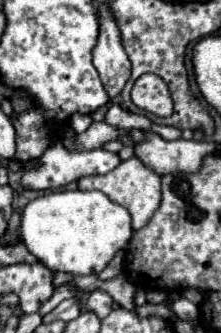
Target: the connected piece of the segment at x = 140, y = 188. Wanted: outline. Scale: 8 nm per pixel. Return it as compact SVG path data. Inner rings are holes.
M131 158L131 160L121 162L109 174L79 178L79 190L99 190L109 200L113 200L115 204L127 208L129 214L131 214L133 232L143 228L161 204L161 176L157 172L151 172L151 168L147 168L139 158Z

